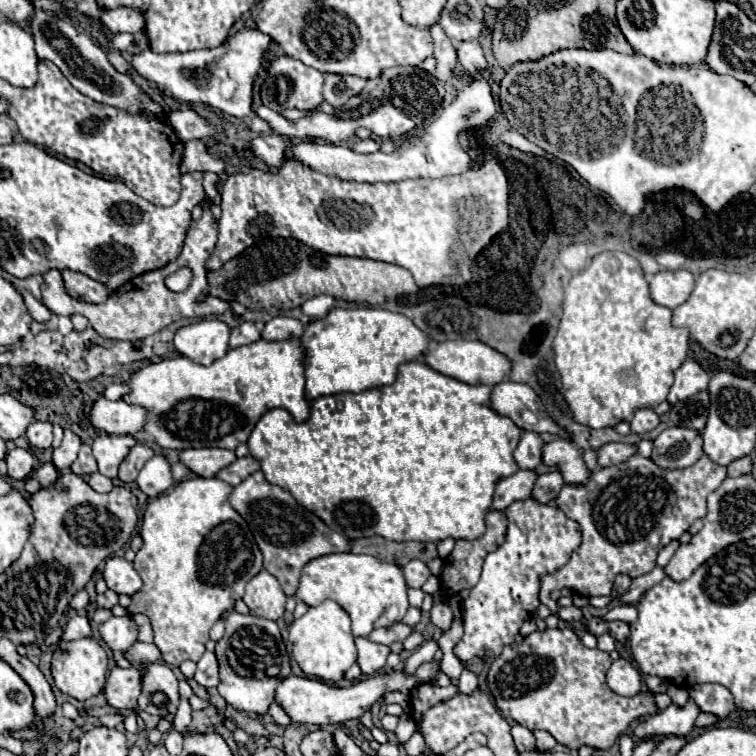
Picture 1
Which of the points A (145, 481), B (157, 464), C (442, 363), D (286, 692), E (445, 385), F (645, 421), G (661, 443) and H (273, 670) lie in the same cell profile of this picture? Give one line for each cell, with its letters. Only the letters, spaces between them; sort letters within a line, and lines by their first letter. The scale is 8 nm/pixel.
A B
C
D
E
F
G
H

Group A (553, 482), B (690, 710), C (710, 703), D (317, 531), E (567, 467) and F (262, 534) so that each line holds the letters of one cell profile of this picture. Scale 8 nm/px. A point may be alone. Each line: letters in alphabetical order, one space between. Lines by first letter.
A
B
C
D F
E

